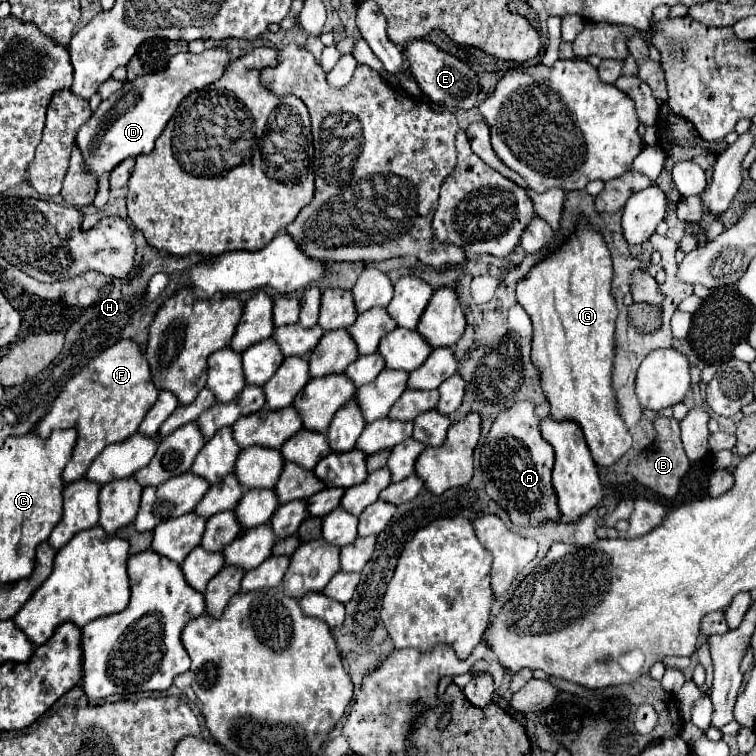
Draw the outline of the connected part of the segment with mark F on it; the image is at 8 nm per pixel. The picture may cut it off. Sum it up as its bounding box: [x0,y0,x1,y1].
[36,340,158,484]

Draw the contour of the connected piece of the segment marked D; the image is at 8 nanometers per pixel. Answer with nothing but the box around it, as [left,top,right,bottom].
[76,48,228,180]

